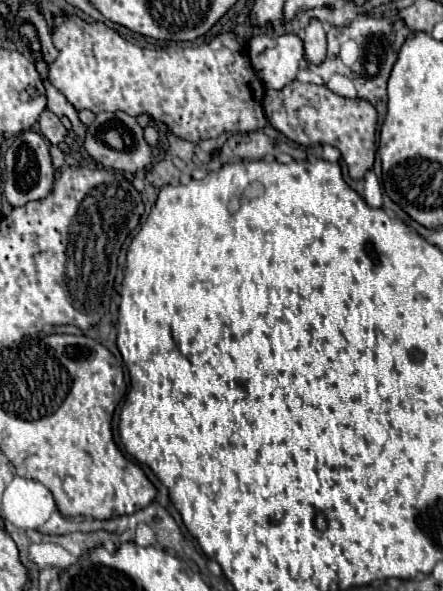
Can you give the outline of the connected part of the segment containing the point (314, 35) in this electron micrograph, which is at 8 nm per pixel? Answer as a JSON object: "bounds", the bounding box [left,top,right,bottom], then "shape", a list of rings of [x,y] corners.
{"bounds":[304,18,326,64],"shape":[[[312,18],[308,28],[304,30],[304,56],[314,62],[320,64],[326,58],[326,30],[322,26],[320,20]]]}

